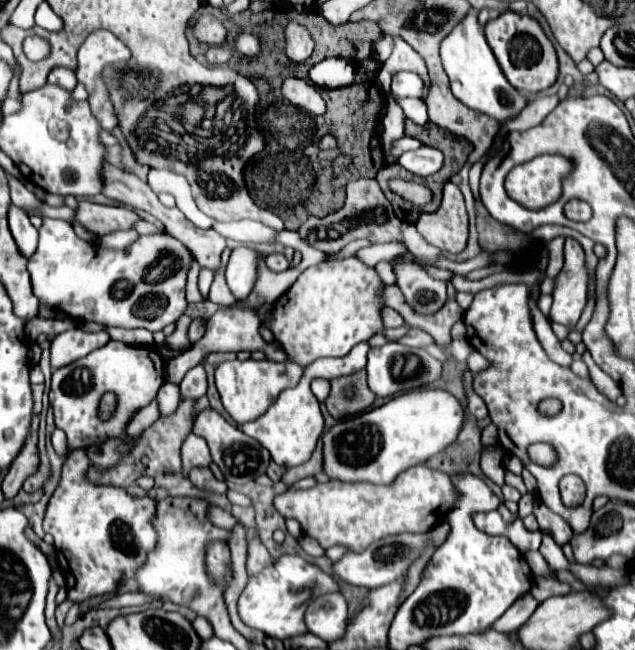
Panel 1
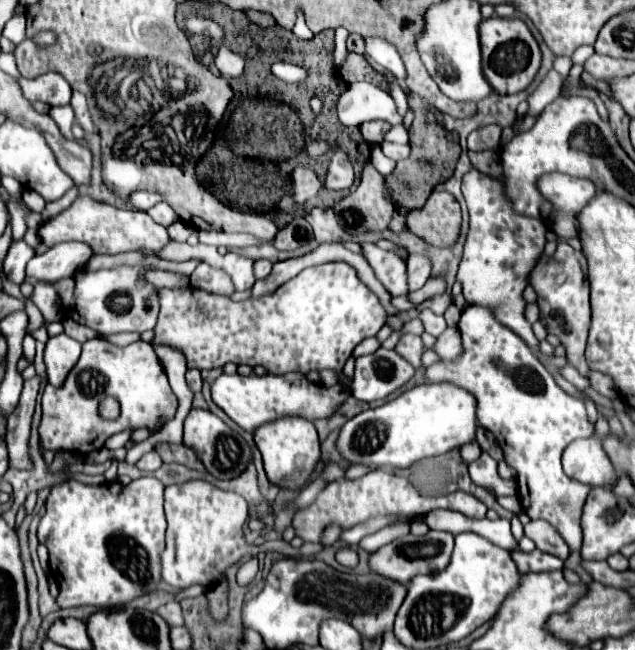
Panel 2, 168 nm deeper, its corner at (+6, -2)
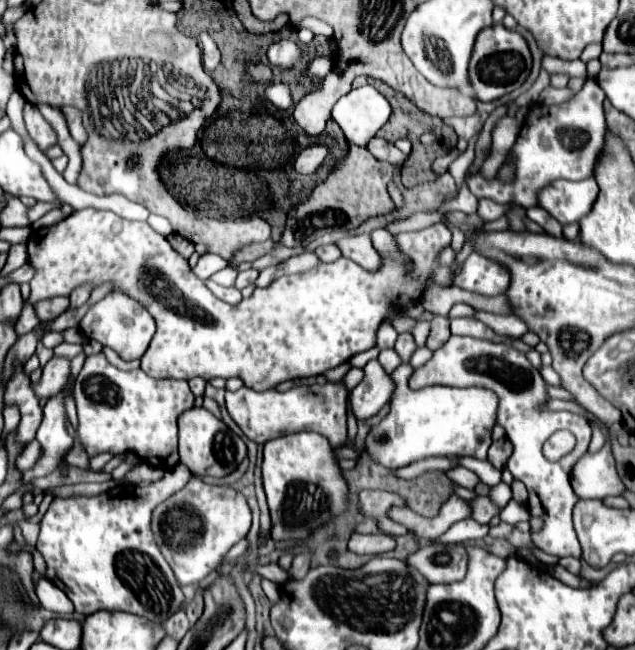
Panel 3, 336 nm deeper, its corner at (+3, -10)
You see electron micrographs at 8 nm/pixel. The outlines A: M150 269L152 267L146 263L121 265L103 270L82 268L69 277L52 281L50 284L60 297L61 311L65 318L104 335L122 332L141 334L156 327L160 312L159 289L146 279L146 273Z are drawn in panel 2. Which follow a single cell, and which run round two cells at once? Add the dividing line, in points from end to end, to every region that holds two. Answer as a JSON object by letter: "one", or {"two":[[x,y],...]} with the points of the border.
{"A":"one"}

